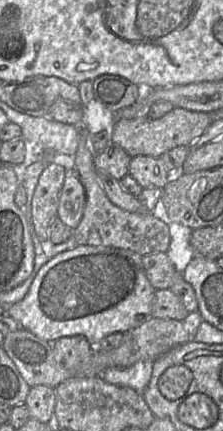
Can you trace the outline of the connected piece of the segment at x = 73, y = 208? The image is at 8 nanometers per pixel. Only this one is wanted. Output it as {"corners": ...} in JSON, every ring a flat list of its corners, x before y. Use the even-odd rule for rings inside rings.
{"corners":[[76,168,66,170,59,196,57,217,71,229,75,229,83,217,85,205,86,190,81,183,78,171]]}

